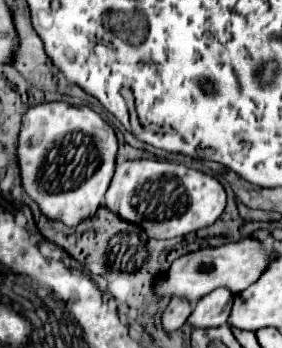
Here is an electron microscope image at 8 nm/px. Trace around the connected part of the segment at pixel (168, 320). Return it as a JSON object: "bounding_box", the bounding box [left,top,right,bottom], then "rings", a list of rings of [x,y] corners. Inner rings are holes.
{"bounding_box":[162,298,192,332],"rings":[[[172,298],[168,308],[162,314],[164,330],[168,330],[168,332],[178,330],[188,320],[190,314],[192,314],[192,304],[186,298]]]}

